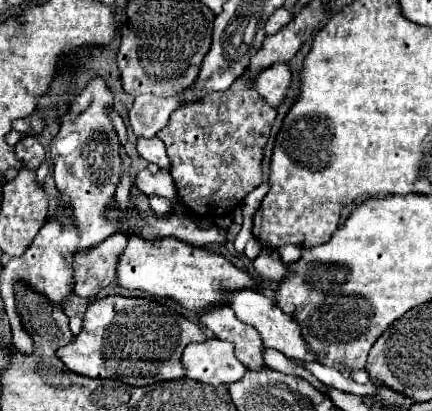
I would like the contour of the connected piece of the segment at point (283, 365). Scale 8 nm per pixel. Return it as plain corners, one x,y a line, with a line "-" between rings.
262,349
262,357
264,357
264,361
266,361
266,365
268,367
272,367
272,369
276,369
276,371
282,371
282,373
294,373
294,375
300,375
300,377
306,377
306,379
310,379
312,381
312,385
314,387
318,387
320,391
326,391
324,389
324,385
312,375
312,373
308,373
304,367
300,367
300,365
294,365
294,363
290,363
282,353
278,353
278,351
270,351
270,349

